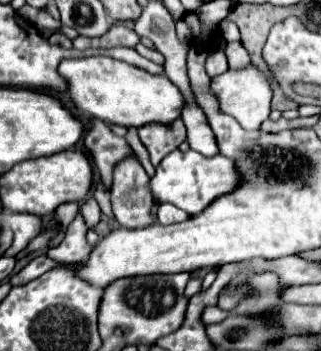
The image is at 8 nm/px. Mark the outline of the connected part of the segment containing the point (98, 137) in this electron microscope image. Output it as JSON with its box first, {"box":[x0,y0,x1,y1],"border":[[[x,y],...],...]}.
{"box":[84,119,134,188],"border":[[[94,119],[90,129],[84,135],[84,145],[90,149],[92,159],[96,163],[96,169],[106,185],[111,188],[112,173],[118,163],[122,163],[128,157],[134,157],[134,151],[130,149],[128,141],[124,137],[118,137],[110,131],[110,127],[104,121]]]}

